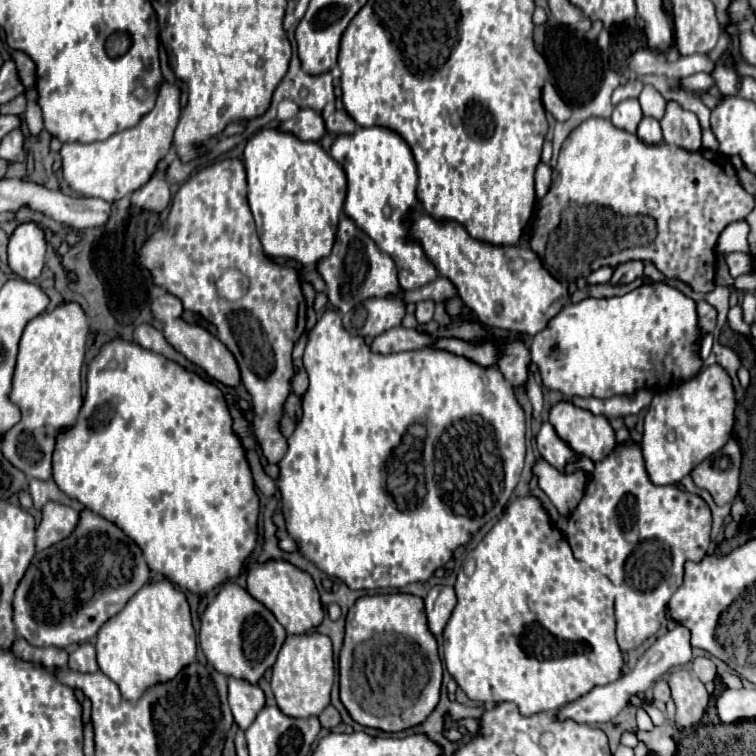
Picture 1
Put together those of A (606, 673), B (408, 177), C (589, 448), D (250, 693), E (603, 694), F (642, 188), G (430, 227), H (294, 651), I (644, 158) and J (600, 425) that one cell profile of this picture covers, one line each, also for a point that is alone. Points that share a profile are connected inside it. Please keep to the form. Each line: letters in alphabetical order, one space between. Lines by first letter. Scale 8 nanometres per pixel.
A
B
C J
D
E
F I
G
H

